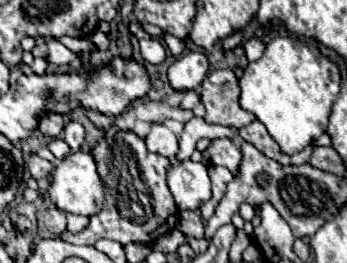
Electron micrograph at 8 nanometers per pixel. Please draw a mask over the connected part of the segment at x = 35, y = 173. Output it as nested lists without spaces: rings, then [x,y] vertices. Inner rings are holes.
[[[32,154],[32,156],[28,158],[26,166],[28,166],[28,170],[30,170],[30,174],[32,174],[34,180],[38,180],[38,178],[46,178],[46,176],[52,172],[52,164],[50,164],[48,160],[38,158],[36,154]]]

